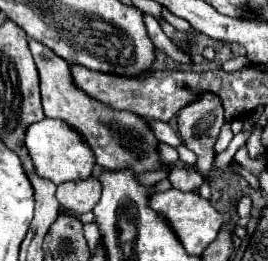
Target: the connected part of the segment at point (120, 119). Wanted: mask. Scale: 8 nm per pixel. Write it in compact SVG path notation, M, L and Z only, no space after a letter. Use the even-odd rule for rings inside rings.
M30 40L30 52L34 56L34 62L40 72L40 90L42 90L42 106L44 114L48 118L64 120L68 126L78 130L88 146L96 154L96 164L104 170L118 170L118 168L132 168L134 172L148 172L162 166L158 152L156 152L156 138L150 132L144 118L124 112L124 110L112 110L106 104L100 104L86 96L80 88L74 86L68 62L56 56L50 48L44 44Z

